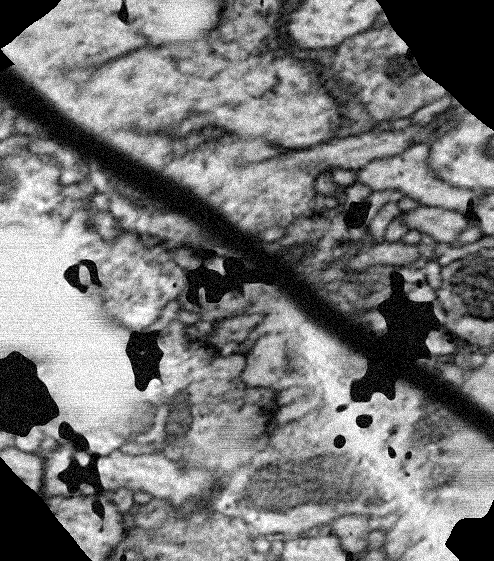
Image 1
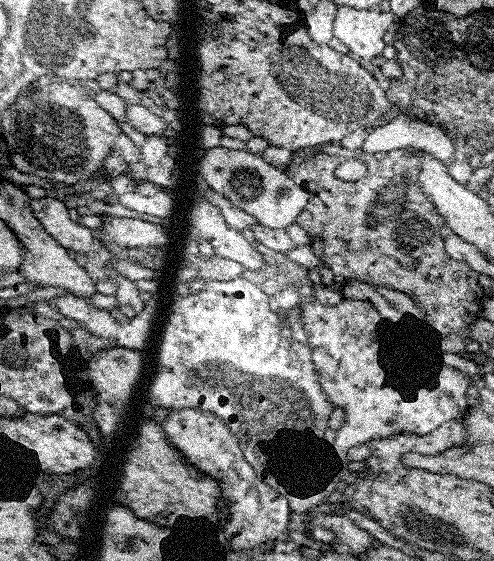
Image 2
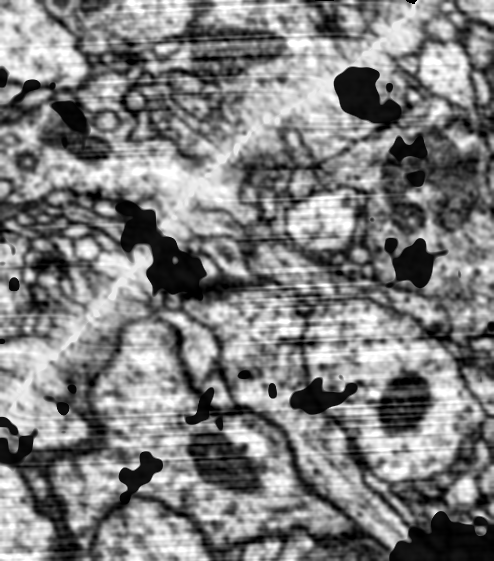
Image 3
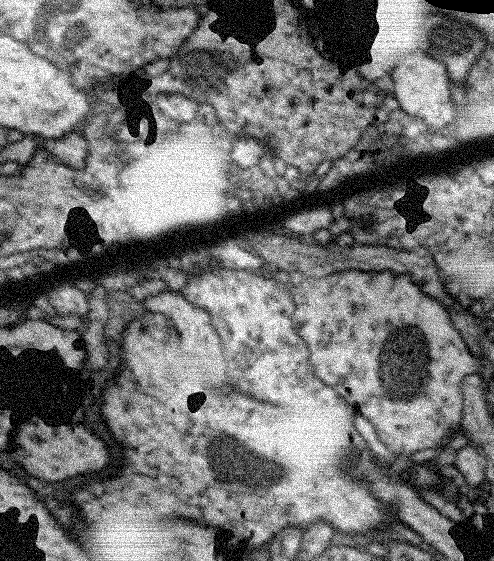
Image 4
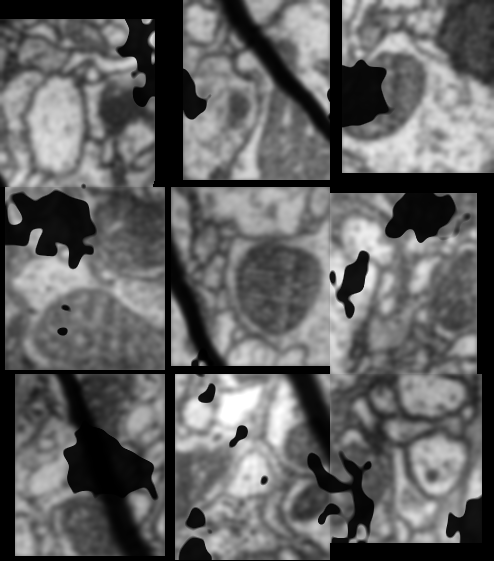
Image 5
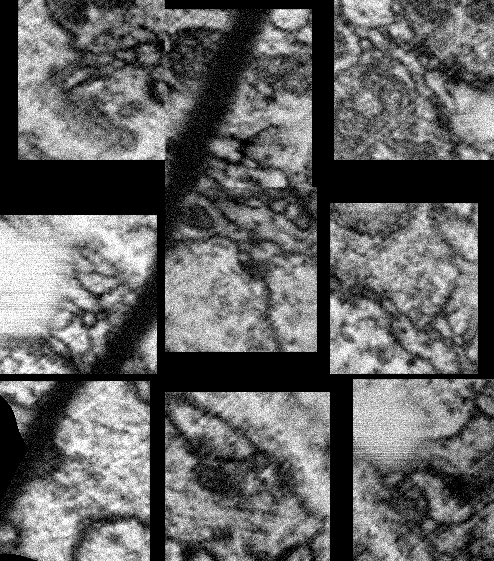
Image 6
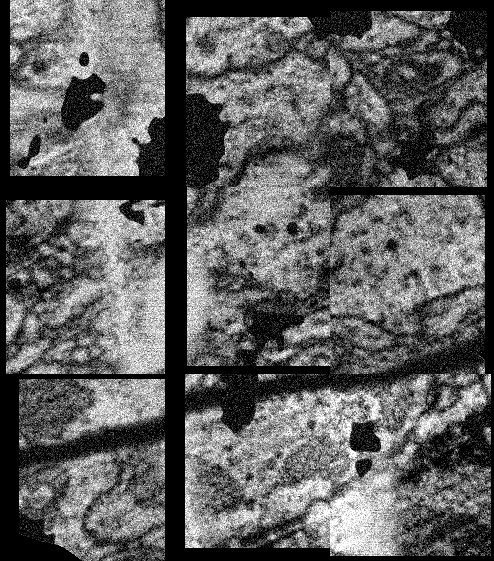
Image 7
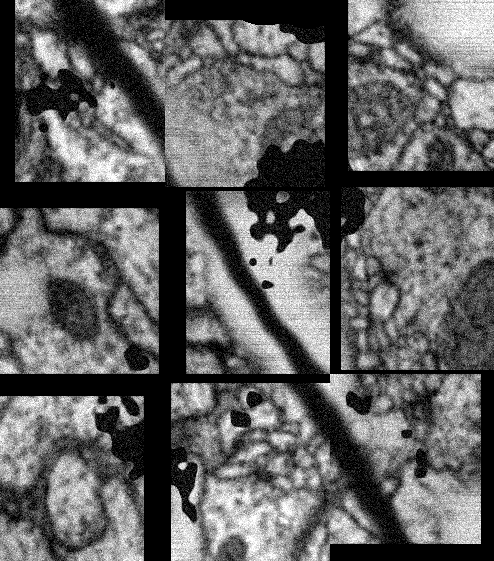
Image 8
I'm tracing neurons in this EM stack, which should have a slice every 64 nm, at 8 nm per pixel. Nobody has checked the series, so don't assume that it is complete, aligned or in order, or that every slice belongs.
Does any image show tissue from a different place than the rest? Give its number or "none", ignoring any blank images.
5

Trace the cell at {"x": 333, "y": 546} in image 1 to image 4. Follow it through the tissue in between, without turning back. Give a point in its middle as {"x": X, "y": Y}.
{"x": 423, "y": 88}

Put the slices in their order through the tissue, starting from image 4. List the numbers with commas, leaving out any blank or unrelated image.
4, 3, 8, 6, 7, 2, 1

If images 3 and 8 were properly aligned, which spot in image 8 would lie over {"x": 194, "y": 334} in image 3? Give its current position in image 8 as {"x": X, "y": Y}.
{"x": 219, "y": 327}

